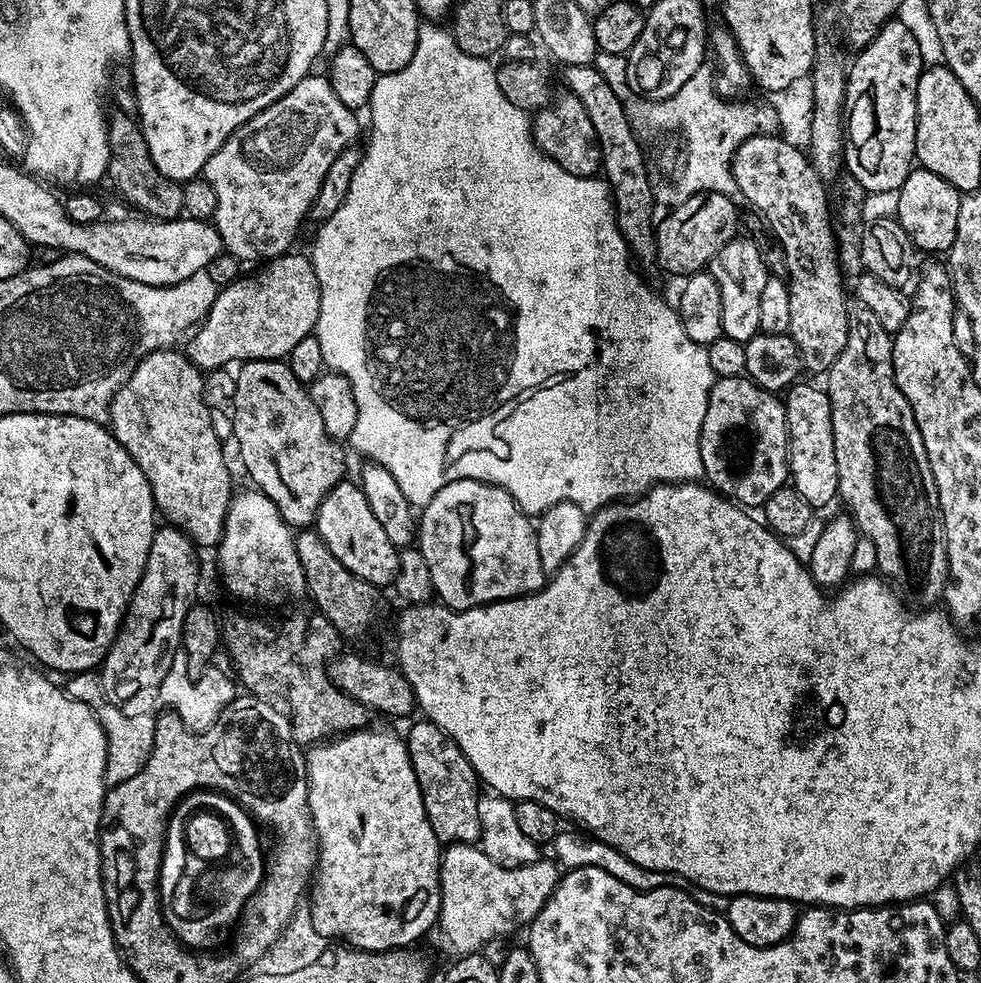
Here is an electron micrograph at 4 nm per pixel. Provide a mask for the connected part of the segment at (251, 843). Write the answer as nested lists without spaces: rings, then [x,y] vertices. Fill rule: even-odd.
[[[197,790],[189,792],[183,797],[180,804],[176,806],[172,811],[172,815],[169,817],[168,830],[164,841],[164,854],[160,862],[160,883],[158,885],[158,894],[170,894],[172,892],[172,886],[176,882],[176,876],[178,876],[178,850],[180,850],[180,842],[186,842],[185,840],[185,824],[187,819],[194,811],[209,810],[219,814],[226,823],[228,823],[231,829],[231,835],[234,841],[234,846],[237,852],[243,853],[246,856],[246,862],[248,862],[248,872],[246,870],[232,870],[232,872],[223,872],[220,870],[217,873],[217,883],[222,890],[222,906],[218,906],[212,914],[208,914],[206,920],[202,920],[202,924],[182,924],[180,930],[182,930],[182,937],[180,942],[188,947],[192,942],[204,942],[206,934],[210,932],[208,928],[220,927],[222,928],[222,922],[226,922],[228,918],[238,918],[234,915],[234,912],[242,914],[244,903],[242,898],[251,897],[255,891],[257,891],[263,876],[252,876],[250,872],[256,870],[256,868],[263,868],[264,865],[264,850],[260,848],[260,842],[256,834],[255,821],[251,818],[251,815],[247,813],[243,807],[241,807],[235,800],[229,799],[223,793],[218,793],[214,790]]]

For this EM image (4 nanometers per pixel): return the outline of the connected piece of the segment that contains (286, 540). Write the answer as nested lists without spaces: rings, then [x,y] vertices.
[[[237,491],[233,495],[224,533],[214,552],[224,575],[224,584],[234,595],[244,600],[257,600],[260,604],[284,604],[288,599],[296,600],[305,595],[306,589],[293,529],[264,492],[251,491]]]

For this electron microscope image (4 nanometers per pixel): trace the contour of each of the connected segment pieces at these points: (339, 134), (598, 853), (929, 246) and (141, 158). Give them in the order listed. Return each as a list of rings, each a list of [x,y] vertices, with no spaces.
[[[310,74],[294,90],[290,90],[278,102],[266,106],[254,118],[238,126],[222,142],[222,146],[206,162],[202,173],[203,179],[214,186],[218,197],[218,206],[214,210],[211,223],[215,224],[224,243],[224,251],[236,256],[241,262],[260,260],[267,262],[284,255],[293,246],[292,239],[300,228],[300,223],[309,219],[309,212],[326,172],[333,165],[340,152],[357,143],[356,135],[360,124],[356,121],[357,113],[342,106],[342,98],[334,94],[327,75]]]
[[[562,830],[557,833],[552,843],[552,850],[554,850],[557,863],[563,869],[578,869],[582,866],[597,866],[600,870],[605,870],[606,873],[611,874],[614,878],[618,878],[620,882],[625,882],[626,885],[632,886],[639,892],[648,892],[650,889],[675,887],[682,889],[689,889],[691,896],[695,901],[708,909],[713,909],[715,912],[727,911],[730,898],[724,895],[714,894],[712,891],[702,890],[701,887],[691,886],[686,878],[681,875],[674,875],[670,872],[658,872],[646,870],[645,867],[638,866],[637,863],[631,862],[624,854],[616,850],[608,843],[597,840],[596,837],[589,836],[587,833],[575,830],[576,832],[567,832]]]
[[[919,166],[913,167],[906,182],[895,193],[896,212],[894,218],[906,230],[912,240],[913,249],[924,252],[940,252],[946,254],[954,246],[954,234],[958,234],[958,210],[962,199],[961,189],[950,186],[946,178],[938,178],[936,172],[931,172]]]
[[[113,111],[108,116],[108,141],[110,158],[106,176],[109,181],[112,179],[113,186],[140,211],[137,213],[154,220],[177,219],[184,212],[183,187],[177,181],[166,178],[166,174],[154,166],[150,146],[146,146],[139,123],[126,113]]]

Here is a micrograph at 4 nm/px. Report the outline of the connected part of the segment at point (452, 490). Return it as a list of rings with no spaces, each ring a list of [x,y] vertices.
[[[455,480],[444,484],[438,494],[428,504],[423,505],[418,516],[418,547],[420,553],[426,558],[426,566],[430,566],[430,578],[435,595],[447,607],[454,609],[478,608],[481,604],[495,604],[497,600],[512,600],[516,596],[531,596],[533,592],[540,591],[546,583],[546,573],[542,570],[542,558],[538,558],[538,542],[533,521],[514,502],[512,495],[505,488],[497,484],[483,484],[480,480]]]

